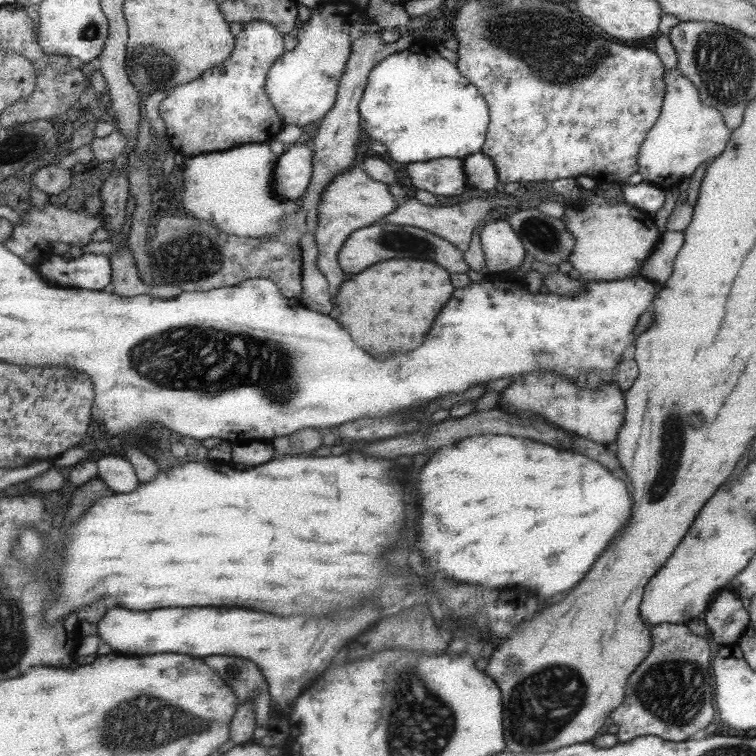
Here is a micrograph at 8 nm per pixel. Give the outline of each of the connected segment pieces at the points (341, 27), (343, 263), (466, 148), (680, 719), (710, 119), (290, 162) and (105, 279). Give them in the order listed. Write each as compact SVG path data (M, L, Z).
M324 2L310 11L307 23L297 30L294 50L285 52L269 67L265 82L268 100L283 125L305 126L332 110L338 84L352 54L352 44L365 34L363 9L352 2Z
M382 221L354 230L345 239L337 255L340 269L345 274L352 275L365 270L367 266L371 266L375 262L389 260L389 258L421 258L421 260L441 264L441 268L445 268L447 272L451 273L465 273L468 270L460 249L444 238L427 232L425 229L389 224Z
M413 42L413 46L409 46L405 50L401 50L397 54L387 56L384 60L381 60L375 67L372 68L371 74L368 76L368 84L364 89L363 99L360 102L360 123L361 128L365 131L369 138L381 142L386 148L385 154L391 161L399 162L399 164L409 164L426 162L433 159L464 159L466 156L473 153L480 152L483 146L483 140L488 130L488 104L483 100L481 92L468 81L464 75L457 71L456 66L438 56L434 45L424 44L423 42Z
M669 623L653 625L651 635L653 646L628 676L621 708L609 716L617 726L617 744L645 735L681 742L697 730L705 728L715 716L711 706L713 696L709 674L709 644L701 636L691 634L687 626Z
M664 69L664 101L660 116L641 144L637 160L637 172L643 181L662 189L677 185L683 178L690 177L705 160L714 160L723 152L729 132L716 108L700 100L697 88L679 69Z
M293 146L278 156L273 180L277 196L295 201L304 194L312 175L312 156L312 150L307 146Z
M82 253L73 260L63 260L61 256L49 254L41 260L37 270L45 276L45 280L49 280L49 284L65 288L101 290L108 286L112 278L109 257L93 253Z

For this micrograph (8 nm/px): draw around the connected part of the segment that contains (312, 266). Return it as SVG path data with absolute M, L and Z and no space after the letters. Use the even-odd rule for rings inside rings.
M305 233L300 239L300 252L303 256L303 290L296 298L305 308L329 314L332 310L331 290L328 288L328 279L316 267L317 256L314 236Z

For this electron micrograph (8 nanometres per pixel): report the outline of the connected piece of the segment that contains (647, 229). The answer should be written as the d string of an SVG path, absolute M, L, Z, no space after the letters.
M595 196L563 207L562 221L575 240L567 262L579 272L583 281L616 281L636 277L661 235L653 220L640 209L627 203L609 206L603 198Z

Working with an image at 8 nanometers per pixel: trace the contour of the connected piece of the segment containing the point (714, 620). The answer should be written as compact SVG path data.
M729 589L713 595L705 610L703 622L715 646L734 645L751 623L748 611L743 609L739 597Z

